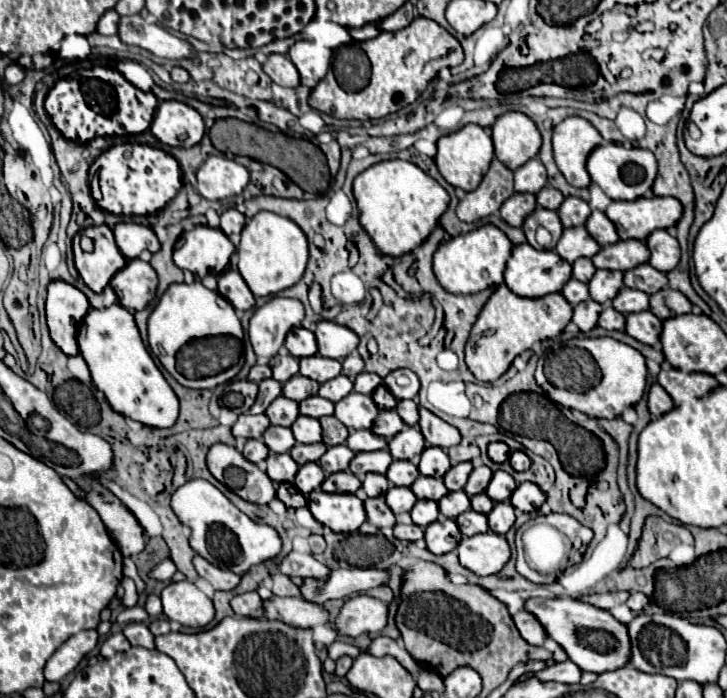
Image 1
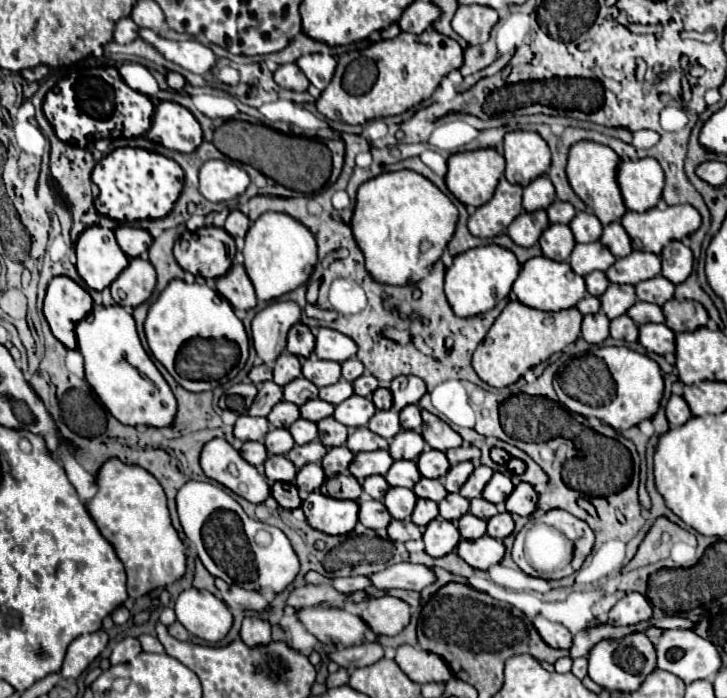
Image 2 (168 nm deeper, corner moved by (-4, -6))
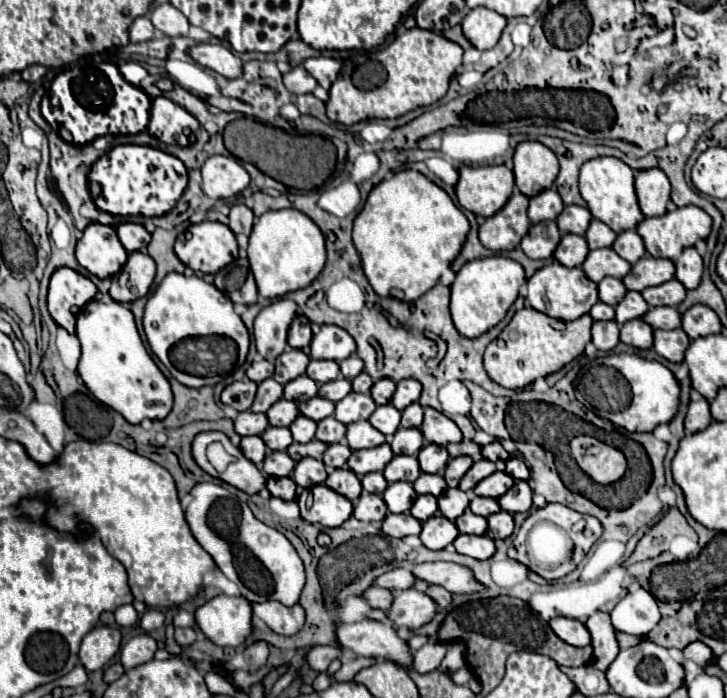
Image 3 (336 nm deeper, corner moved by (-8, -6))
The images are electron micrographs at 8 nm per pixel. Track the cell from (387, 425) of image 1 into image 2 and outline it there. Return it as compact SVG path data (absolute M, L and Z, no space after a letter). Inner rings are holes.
M387 409L387 411L377 411L369 425L367 425L373 433L385 437L387 441L391 441L399 431L401 431L401 423L399 423L399 415L393 411L393 409Z

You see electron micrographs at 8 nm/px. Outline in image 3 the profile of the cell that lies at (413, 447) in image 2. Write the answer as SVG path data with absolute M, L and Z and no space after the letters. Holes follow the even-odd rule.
M399 429L393 435L391 449L395 455L411 455L417 457L419 449L423 447L423 433L419 429Z

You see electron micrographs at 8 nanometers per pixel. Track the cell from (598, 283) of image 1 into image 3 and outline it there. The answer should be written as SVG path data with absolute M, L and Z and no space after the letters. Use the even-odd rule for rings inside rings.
M627 291L625 297L615 305L615 321L625 323L631 319L641 317L649 309L647 301L641 297L639 291Z

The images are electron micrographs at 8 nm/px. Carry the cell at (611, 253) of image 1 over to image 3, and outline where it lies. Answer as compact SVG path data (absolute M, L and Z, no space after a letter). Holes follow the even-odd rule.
M651 255L641 257L637 263L633 263L631 271L623 277L623 283L631 291L643 291L645 287L661 285L675 275L675 265L671 259L657 259Z

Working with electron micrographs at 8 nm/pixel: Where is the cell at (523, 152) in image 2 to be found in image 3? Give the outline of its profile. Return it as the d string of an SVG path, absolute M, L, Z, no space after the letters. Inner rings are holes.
M521 141L515 147L513 173L517 189L533 197L553 185L559 173L557 155L539 141Z

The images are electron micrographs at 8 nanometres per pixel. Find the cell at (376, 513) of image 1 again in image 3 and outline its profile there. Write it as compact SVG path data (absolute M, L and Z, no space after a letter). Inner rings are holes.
M363 491L359 497L359 503L353 509L353 515L359 521L383 521L387 515L387 505L379 495L371 495Z

